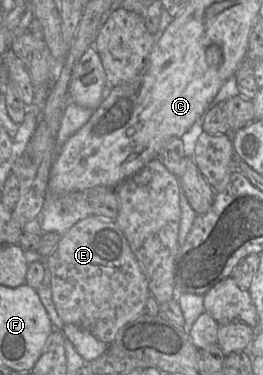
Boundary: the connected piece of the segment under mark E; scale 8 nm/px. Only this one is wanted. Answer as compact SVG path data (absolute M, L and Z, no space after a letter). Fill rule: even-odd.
M90 215L83 220L78 221L74 224L64 235L62 235L61 240L55 249L55 251L49 255L45 260L45 265L51 274L51 290L52 298L57 310L58 315L62 319L63 323L75 324L90 333L92 333L96 338L109 344L117 335L118 331L128 322L136 319L145 311L146 301L150 295L147 280L142 271L141 265L137 261L135 255L133 254L129 243L120 230L116 223L116 220L103 219L95 215Z

